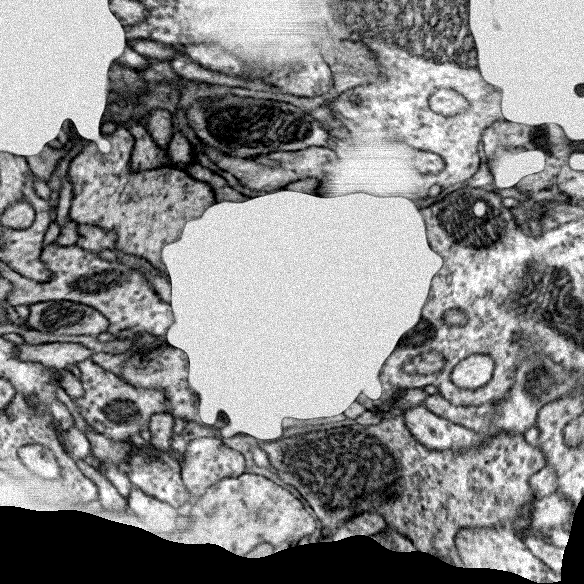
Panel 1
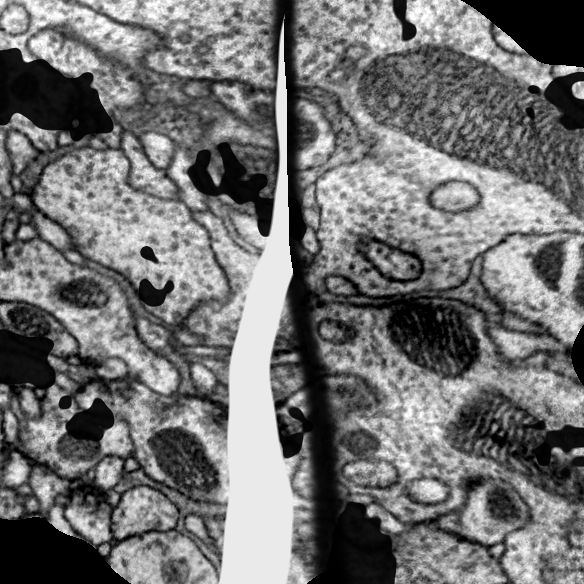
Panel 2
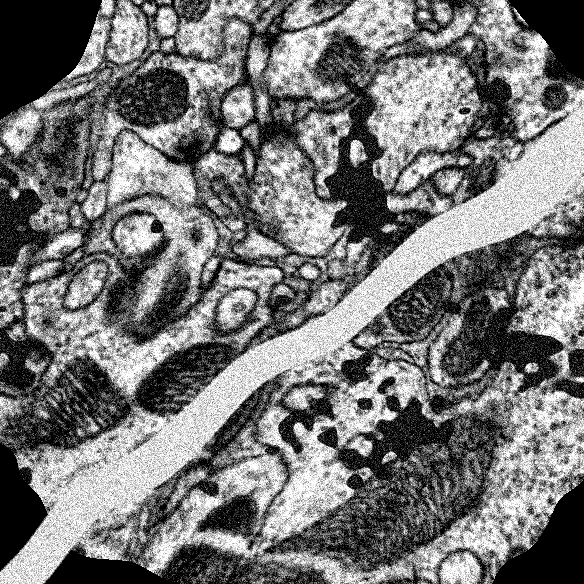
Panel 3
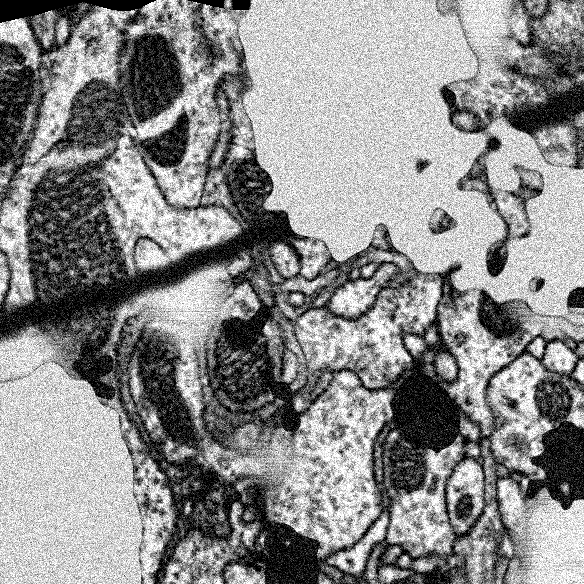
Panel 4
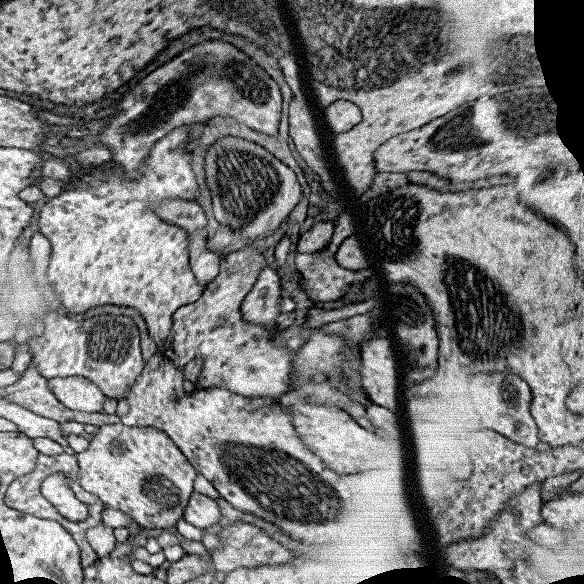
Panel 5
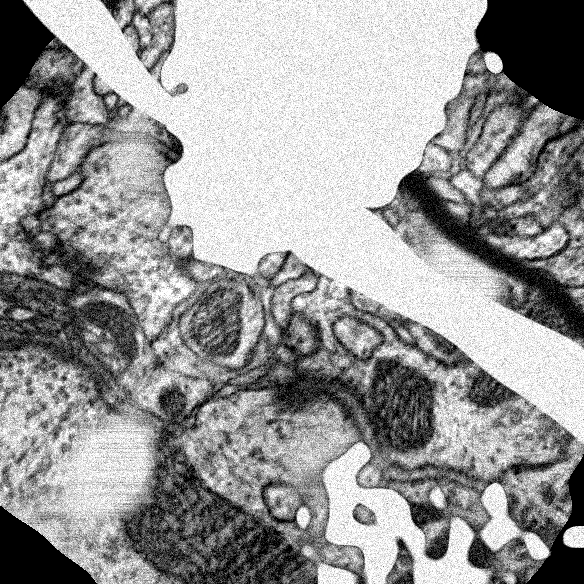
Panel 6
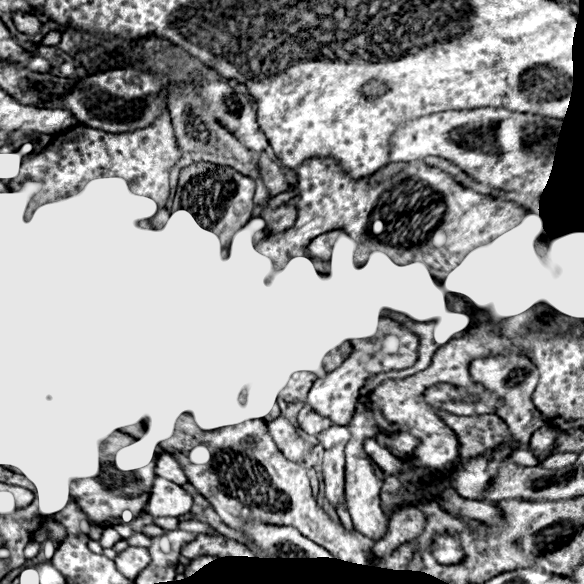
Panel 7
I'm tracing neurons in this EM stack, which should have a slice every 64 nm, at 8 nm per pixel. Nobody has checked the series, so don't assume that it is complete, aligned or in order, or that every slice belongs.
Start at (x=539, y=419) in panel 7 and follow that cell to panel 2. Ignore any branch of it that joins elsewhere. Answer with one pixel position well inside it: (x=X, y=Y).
(x=496, y=509)

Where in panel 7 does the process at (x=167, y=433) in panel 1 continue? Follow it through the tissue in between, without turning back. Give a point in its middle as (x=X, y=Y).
(x=170, y=500)

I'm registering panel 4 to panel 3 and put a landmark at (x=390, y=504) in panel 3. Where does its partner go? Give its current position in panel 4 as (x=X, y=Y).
(x=81, y=248)

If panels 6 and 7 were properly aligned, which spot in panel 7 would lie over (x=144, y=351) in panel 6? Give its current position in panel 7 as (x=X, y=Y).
(x=167, y=112)

